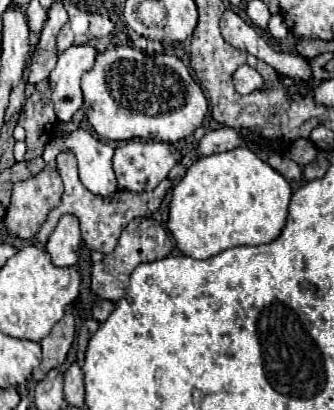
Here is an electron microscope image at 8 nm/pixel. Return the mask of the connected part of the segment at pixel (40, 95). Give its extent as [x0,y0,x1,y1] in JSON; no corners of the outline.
[17,81,57,159]

